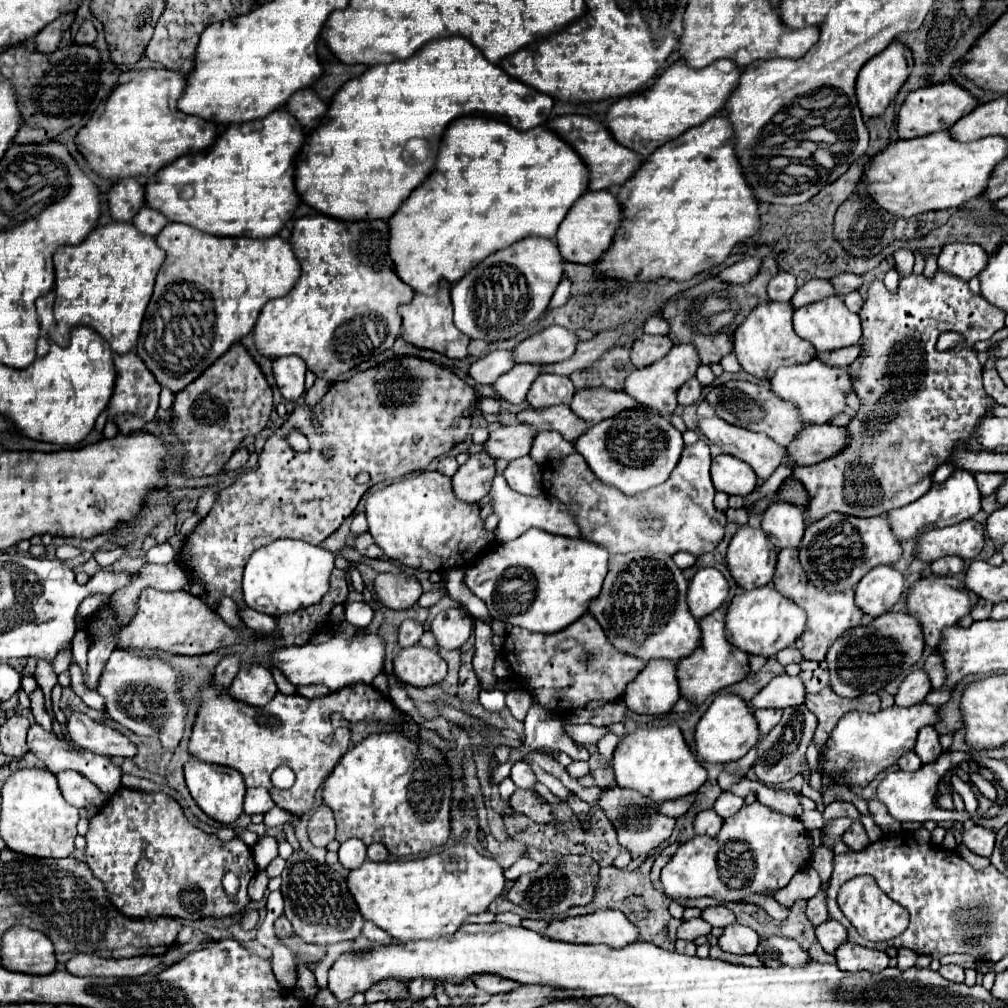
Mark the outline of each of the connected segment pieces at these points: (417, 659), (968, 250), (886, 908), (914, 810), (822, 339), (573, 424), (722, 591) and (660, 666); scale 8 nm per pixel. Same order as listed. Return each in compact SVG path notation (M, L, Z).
M416 644L410 648L402 648L394 658L394 674L404 684L424 688L444 680L446 662L436 648L424 648Z
M946 244L938 256L938 268L962 280L978 276L988 264L988 254L978 244Z
M860 876L854 880L848 880L840 892L838 892L838 904L842 908L842 912L848 916L848 920L852 922L852 926L858 930L858 934L866 940L890 940L900 936L908 924L910 924L910 914L906 912L906 908L902 908L900 904L892 902L880 888L878 884L874 884L872 876Z
M944 750L942 756L938 760L934 760L934 764L924 764L918 772L914 774L906 774L902 770L898 772L890 772L878 786L876 790L876 798L888 808L888 814L898 820L898 822L926 822L926 820L934 820L934 822L942 822L942 820L956 820L956 822L964 822L968 818L966 812L958 812L958 810L942 810L936 804L936 794L938 794L938 782L942 780L942 776L954 768L956 764L960 764L962 760L968 760L968 754L964 752L950 752Z
M830 296L830 298L824 298L820 302L798 308L794 312L794 330L800 338L810 342L818 352L830 352L830 350L854 346L854 344L858 344L858 340L862 336L860 318L854 312L850 312L846 308L844 300L838 296Z
M568 404L548 406L548 408L542 408L542 410L526 408L526 410L518 412L516 416L518 416L518 420L522 424L528 424L528 426L532 426L538 432L542 432L542 430L556 430L568 442L574 442L584 432L584 428L588 428L588 424L584 420L578 420L568 410Z
M700 568L688 588L688 608L696 620L712 614L728 598L728 580L716 568Z
M650 660L630 682L624 704L636 714L668 714L680 700L676 664L672 660Z

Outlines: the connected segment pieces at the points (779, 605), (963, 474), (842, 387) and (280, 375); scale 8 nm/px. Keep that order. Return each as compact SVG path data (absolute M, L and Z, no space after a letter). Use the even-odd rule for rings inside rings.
M772 584L736 594L726 614L728 640L748 654L762 654L766 658L774 656L786 646L792 646L802 636L804 626L806 612L798 604L782 596Z
M958 468L954 472L954 476L950 476L950 480L946 480L942 484L932 484L932 488L916 502L896 508L896 510L890 510L888 520L890 520L892 532L898 540L916 540L926 530L944 528L944 526L952 526L960 520L968 520L978 510L980 510L980 492L978 492L974 474Z
M818 358L806 364L782 366L770 378L770 390L784 402L792 402L798 408L798 414L806 424L826 424L832 416L840 414L846 406L844 392L850 388L852 384L850 384L850 374L846 368L826 366Z
M282 356L274 360L274 378L286 400L296 400L304 394L304 374L306 362L300 356Z

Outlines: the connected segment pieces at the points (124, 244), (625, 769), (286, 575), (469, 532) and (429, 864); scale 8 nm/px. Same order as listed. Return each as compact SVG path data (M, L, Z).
M110 222L94 228L82 244L60 246L54 254L56 330L50 338L56 344L68 344L72 326L90 326L108 340L112 352L134 350L154 280L164 260L166 254L158 248L154 236L142 234L132 222Z
M678 726L636 728L634 732L626 734L614 750L612 770L618 786L636 790L656 802L682 798L696 792L706 782L706 770L688 750Z
M280 538L252 552L244 568L244 602L256 612L268 616L282 616L318 604L330 590L330 574L336 568L334 552L322 546L310 546L302 540Z
M420 472L400 482L392 482L372 492L366 500L368 532L376 546L382 548L390 560L428 572L456 566L468 568L488 542L490 546L494 544L494 534L482 530L484 522L478 512L478 504L470 506L454 500L450 478L440 472Z
M458 844L426 858L394 862L366 860L360 868L350 870L348 888L366 920L372 920L392 938L408 942L452 936L466 922L468 914L486 912L504 894L506 878L494 858L478 854L472 844Z

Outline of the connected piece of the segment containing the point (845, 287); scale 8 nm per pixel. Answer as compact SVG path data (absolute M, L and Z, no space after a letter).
M838 274L830 282L832 282L838 296L846 296L848 292L854 292L862 286L862 278L856 274Z

